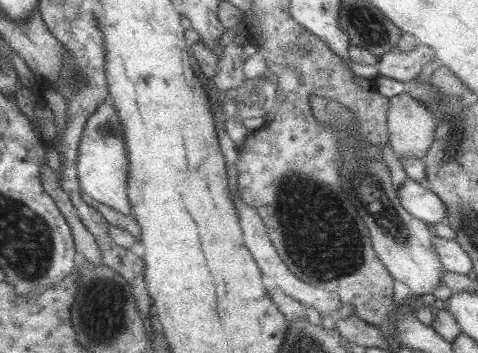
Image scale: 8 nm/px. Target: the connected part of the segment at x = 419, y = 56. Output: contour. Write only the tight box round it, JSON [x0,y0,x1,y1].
[376,43,437,82]

